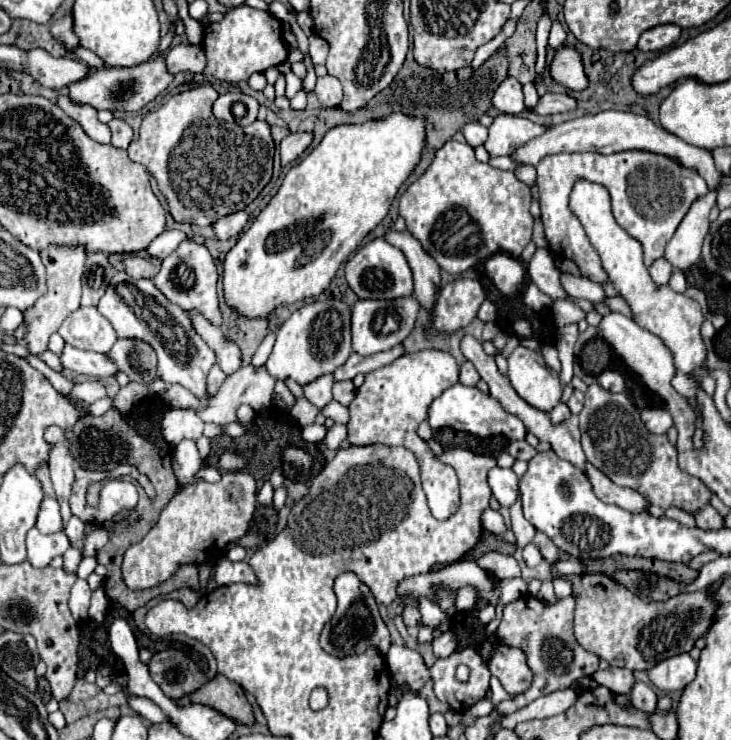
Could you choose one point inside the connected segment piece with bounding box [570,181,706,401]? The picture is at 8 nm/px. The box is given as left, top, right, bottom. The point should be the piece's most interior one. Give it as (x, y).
(676, 319)

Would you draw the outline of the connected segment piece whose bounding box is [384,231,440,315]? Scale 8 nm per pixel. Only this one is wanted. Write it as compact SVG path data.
M388 231L384 239L402 249L406 255L410 269L414 273L414 297L420 301L420 305L426 309L430 315L434 309L434 303L438 299L438 289L440 289L440 267L438 263L422 249L422 245L408 233L408 231Z

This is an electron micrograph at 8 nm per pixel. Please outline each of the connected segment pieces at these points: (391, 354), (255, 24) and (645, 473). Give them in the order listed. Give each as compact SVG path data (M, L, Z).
M402 345L392 347L390 351L382 351L382 353L368 355L368 357L362 357L362 355L358 355L358 353L352 353L352 355L348 357L348 361L334 371L334 379L336 379L336 381L344 381L344 379L354 379L356 373L364 373L364 375L366 375L366 373L370 373L370 371L374 371L374 369L378 369L378 367L390 365L394 359L402 357L404 353L406 353L406 349L404 349Z
M246 5L226 13L218 23L210 23L204 29L202 49L206 53L204 73L226 83L248 81L252 73L264 73L268 67L278 67L288 59L288 45L282 37L282 23L268 11L258 11Z
M598 383L588 385L584 409L580 411L582 447L588 461L602 473L606 473L616 485L636 489L646 495L652 505L662 509L678 507L690 515L710 503L712 491L692 475L686 475L678 467L678 451L666 435L652 435L640 419L634 403L622 395L602 389Z

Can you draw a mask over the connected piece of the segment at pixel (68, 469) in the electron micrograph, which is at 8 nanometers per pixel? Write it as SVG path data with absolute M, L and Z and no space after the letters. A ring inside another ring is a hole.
M48 427L44 431L44 439L52 445L48 467L50 467L50 477L62 509L62 519L66 525L66 521L72 517L68 497L74 483L74 459L68 449L68 431L62 431L62 427Z

